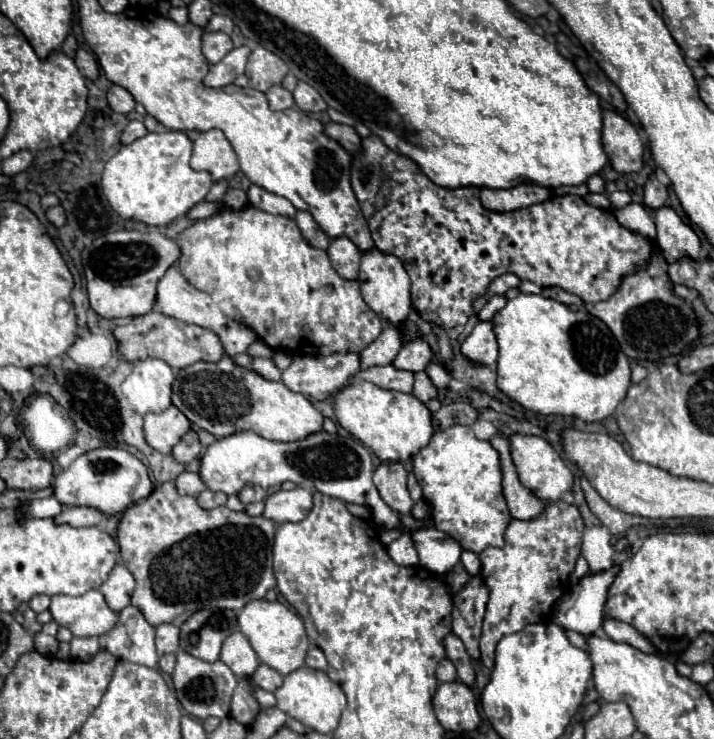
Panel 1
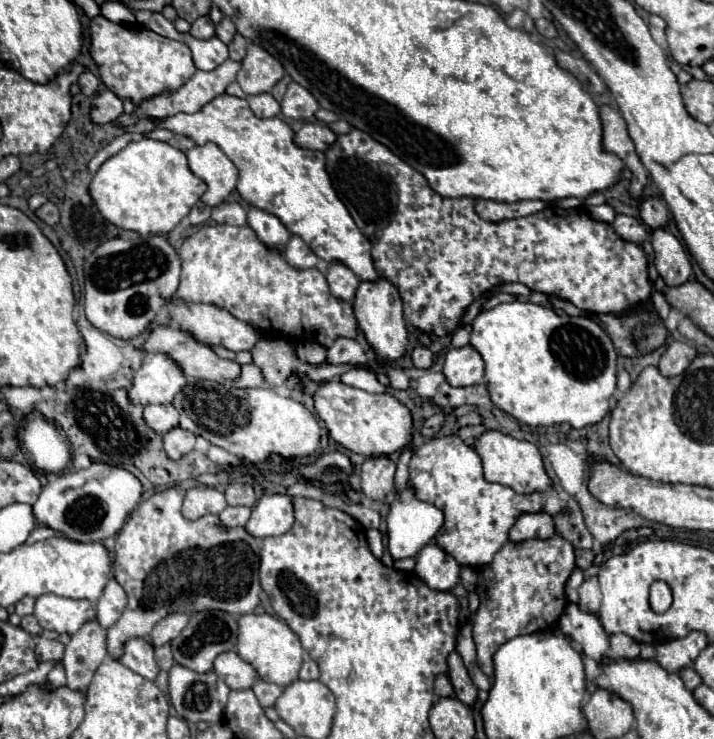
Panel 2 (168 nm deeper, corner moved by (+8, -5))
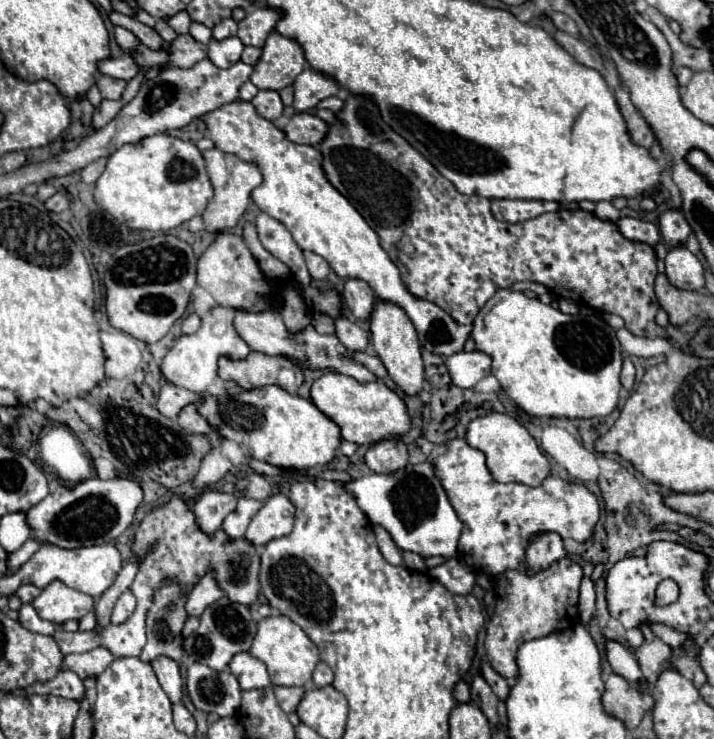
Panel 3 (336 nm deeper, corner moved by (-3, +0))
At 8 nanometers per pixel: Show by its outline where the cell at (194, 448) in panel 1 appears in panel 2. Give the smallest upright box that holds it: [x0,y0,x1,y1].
[164,427,196,461]

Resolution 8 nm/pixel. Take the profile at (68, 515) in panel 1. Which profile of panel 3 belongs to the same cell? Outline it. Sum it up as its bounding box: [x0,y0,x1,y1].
[7,538,39,574]

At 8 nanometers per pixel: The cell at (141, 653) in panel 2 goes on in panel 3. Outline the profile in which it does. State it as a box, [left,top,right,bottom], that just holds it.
[151,658,183,704]

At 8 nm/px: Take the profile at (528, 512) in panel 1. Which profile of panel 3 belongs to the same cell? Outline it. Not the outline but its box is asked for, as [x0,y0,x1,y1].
[527,534,565,574]

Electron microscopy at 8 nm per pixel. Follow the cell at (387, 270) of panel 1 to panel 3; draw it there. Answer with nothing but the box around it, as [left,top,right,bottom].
[371,302,423,396]

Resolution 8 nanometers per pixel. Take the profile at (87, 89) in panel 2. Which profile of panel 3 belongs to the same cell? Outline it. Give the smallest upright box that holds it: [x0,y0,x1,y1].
[97,76,127,100]

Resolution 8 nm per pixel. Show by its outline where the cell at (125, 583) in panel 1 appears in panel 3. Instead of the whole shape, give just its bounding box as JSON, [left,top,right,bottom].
[111,590,135,624]

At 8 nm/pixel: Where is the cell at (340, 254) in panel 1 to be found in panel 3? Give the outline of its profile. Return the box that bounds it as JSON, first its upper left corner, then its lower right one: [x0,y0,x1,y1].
[343,280,377,320]

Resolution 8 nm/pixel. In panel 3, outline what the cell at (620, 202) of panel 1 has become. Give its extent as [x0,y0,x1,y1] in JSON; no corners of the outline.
[595,202,619,222]

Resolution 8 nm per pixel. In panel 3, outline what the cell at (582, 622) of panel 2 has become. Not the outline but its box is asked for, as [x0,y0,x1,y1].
[607,642,643,686]

